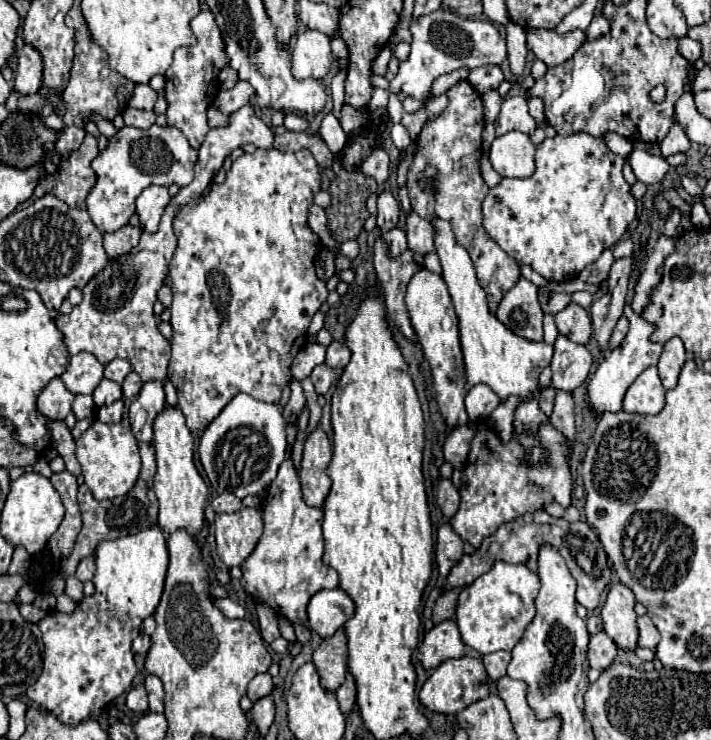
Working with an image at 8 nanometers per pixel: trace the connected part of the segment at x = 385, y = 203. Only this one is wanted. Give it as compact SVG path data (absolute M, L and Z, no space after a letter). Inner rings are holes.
M380 192L378 196L378 228L382 232L388 232L396 228L400 220L400 204L390 192Z

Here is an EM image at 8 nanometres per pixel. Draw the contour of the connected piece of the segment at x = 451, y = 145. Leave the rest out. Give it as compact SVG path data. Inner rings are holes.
M460 80L456 82L448 92L448 106L444 108L442 114L438 114L434 120L426 122L422 126L422 132L416 138L416 154L414 160L410 164L408 170L408 192L410 192L410 200L412 200L412 208L414 212L418 212L420 216L424 216L426 220L434 220L434 218L442 218L446 222L450 222L454 234L456 234L456 242L460 242L460 246L464 246L474 262L476 268L476 276L478 282L484 284L484 292L488 296L494 296L494 309L490 309L492 314L496 312L496 306L500 304L500 300L504 298L504 294L518 282L520 274L520 262L516 262L512 256L508 256L496 242L492 242L492 238L488 238L484 226L482 226L482 200L488 194L488 186L482 180L480 174L480 158L482 158L482 130L484 130L484 116L482 116L482 98L480 94L468 84L468 80ZM428 166L436 166L438 170L438 180L432 180L434 188L424 186L428 180L424 180L424 168Z

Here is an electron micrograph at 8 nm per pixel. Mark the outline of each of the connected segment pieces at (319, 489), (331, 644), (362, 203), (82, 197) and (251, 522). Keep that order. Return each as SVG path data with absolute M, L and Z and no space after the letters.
M316 428L308 434L304 442L302 466L300 466L300 482L302 494L308 506L322 506L324 498L330 492L330 478L326 474L326 466L332 456L332 444L322 428Z
M340 628L332 638L326 638L314 650L314 664L320 672L322 686L328 692L334 692L344 682L348 664L348 638L344 628Z
M336 154L334 156L334 162L332 162L332 170L336 174L336 178L330 182L330 196L332 196L332 204L326 208L326 216L328 216L328 230L330 234L338 240L338 242L344 242L344 240L354 240L360 230L364 228L364 222L368 218L368 210L366 210L366 198L372 190L378 190L378 184L374 178L368 178L360 168L350 172L342 166L342 156Z
M86 134L82 148L72 152L70 158L64 158L54 174L48 174L40 180L32 200L48 194L50 190L56 198L66 202L70 208L84 208L88 192L96 184L96 174L90 162L96 158L98 152L100 150L96 138L92 134Z
M242 508L234 514L216 514L216 544L222 562L232 568L240 566L256 548L262 536L262 512L258 508Z

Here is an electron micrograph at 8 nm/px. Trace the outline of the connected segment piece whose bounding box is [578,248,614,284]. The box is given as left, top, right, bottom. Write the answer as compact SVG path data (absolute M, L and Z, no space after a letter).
M604 250L604 254L600 254L600 258L592 264L592 266L586 266L578 278L582 282L588 282L588 284L600 284L608 278L608 272L610 272L610 266L614 264L614 256L612 256L612 250Z

